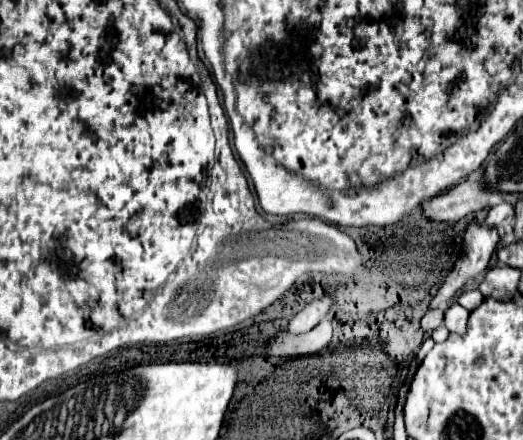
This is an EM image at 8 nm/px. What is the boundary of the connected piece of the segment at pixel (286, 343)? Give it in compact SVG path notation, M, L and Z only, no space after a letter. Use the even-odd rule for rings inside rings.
M325 319L315 329L303 335L287 335L279 333L279 337L269 345L269 355L281 355L281 357L305 357L305 355L317 355L331 343L331 323Z

